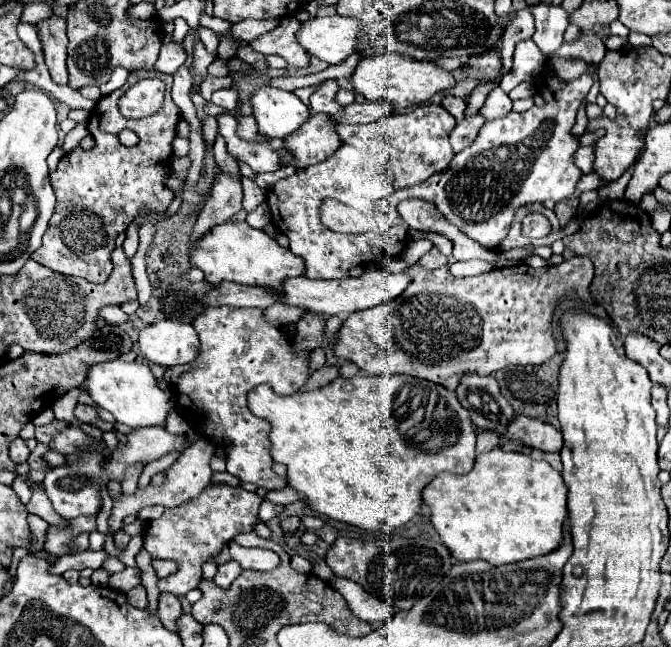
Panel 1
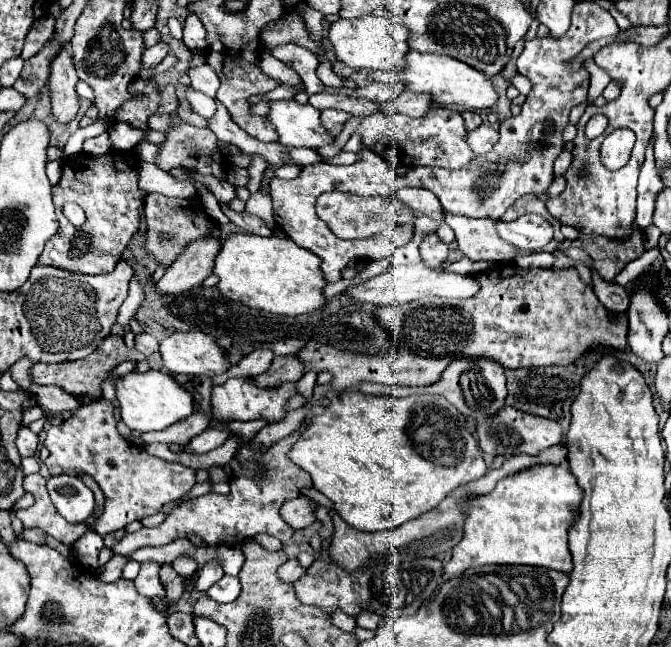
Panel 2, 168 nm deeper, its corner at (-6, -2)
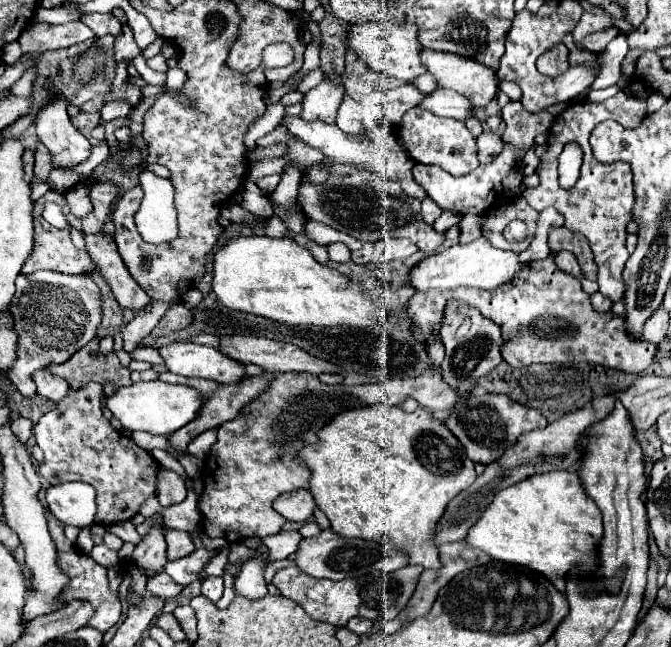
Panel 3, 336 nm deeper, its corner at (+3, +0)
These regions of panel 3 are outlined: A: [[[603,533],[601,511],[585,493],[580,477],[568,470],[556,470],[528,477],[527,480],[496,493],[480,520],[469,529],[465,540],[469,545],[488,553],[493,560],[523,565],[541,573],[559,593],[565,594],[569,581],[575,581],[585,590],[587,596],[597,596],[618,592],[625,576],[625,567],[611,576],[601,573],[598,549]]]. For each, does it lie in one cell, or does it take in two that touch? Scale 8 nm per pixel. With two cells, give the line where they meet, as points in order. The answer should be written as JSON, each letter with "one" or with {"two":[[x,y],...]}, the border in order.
{"A":"one"}

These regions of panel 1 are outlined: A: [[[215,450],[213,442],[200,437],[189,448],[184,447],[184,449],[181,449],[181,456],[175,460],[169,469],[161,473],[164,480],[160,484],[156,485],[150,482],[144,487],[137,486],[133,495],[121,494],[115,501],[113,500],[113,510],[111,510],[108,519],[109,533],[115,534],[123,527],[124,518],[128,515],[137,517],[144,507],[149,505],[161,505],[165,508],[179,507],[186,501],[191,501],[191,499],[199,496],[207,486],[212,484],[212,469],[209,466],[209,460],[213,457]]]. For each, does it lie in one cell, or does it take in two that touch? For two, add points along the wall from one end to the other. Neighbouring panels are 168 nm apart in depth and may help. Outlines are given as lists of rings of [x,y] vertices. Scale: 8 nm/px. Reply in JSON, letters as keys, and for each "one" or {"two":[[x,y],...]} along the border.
{"A":"one"}

